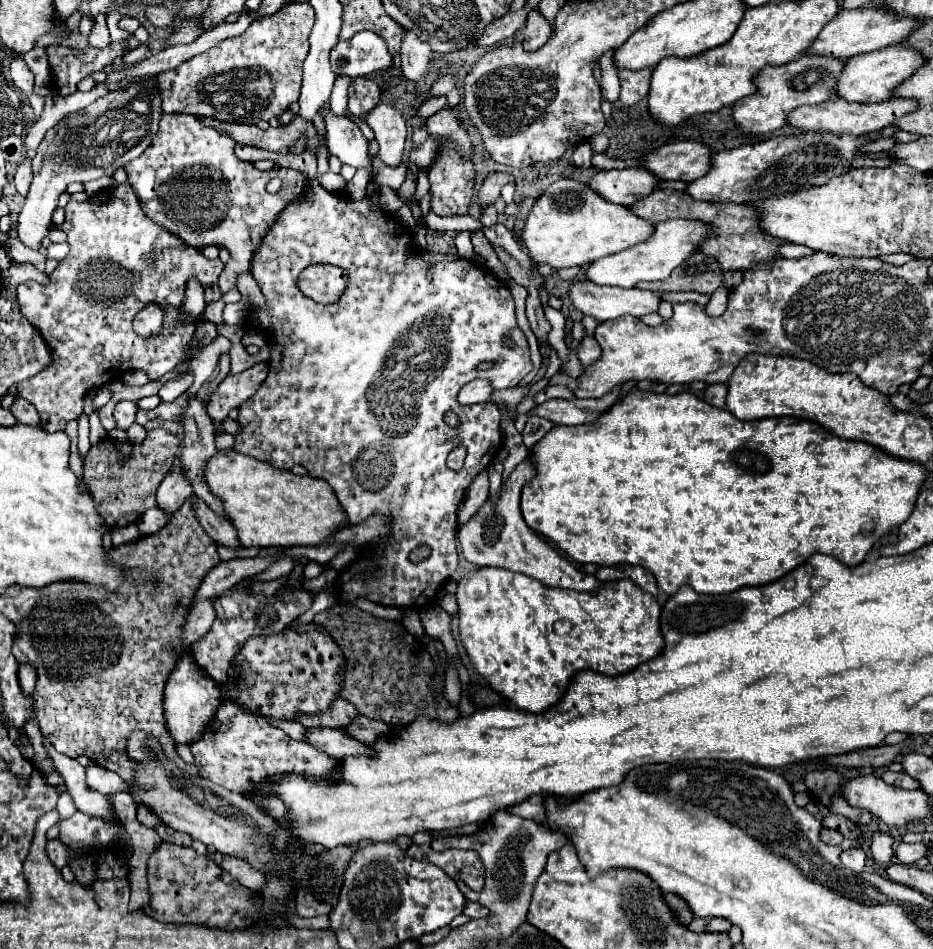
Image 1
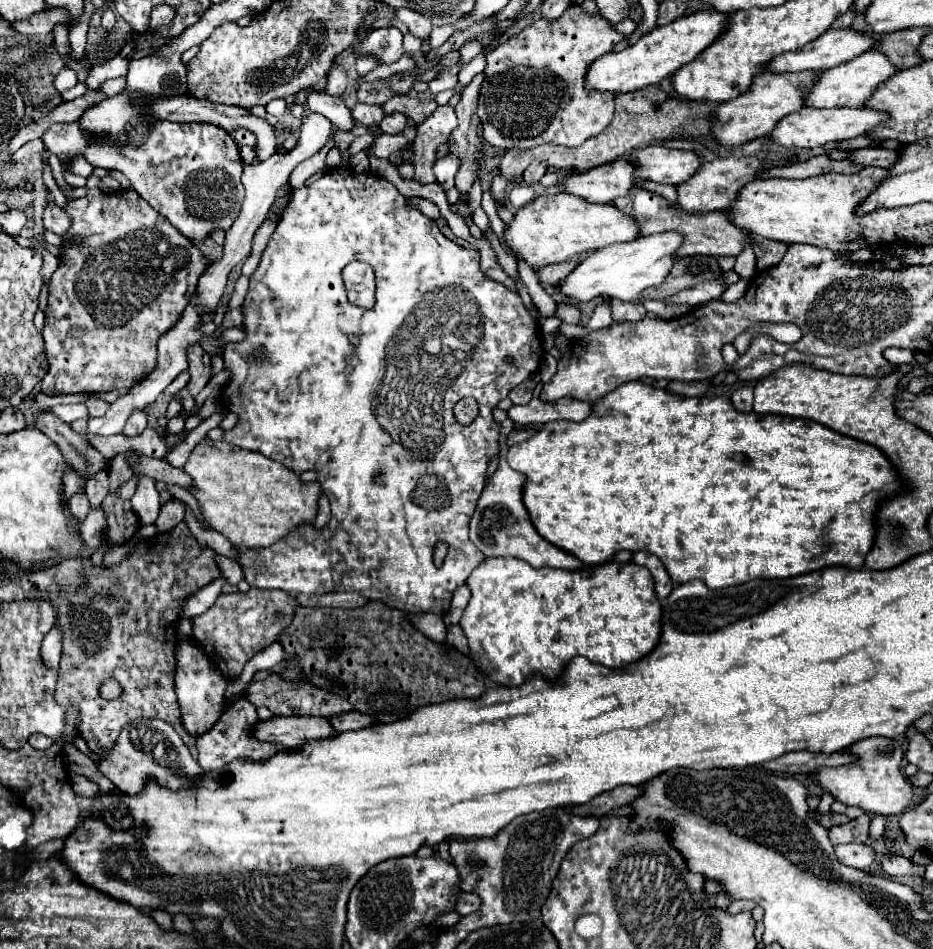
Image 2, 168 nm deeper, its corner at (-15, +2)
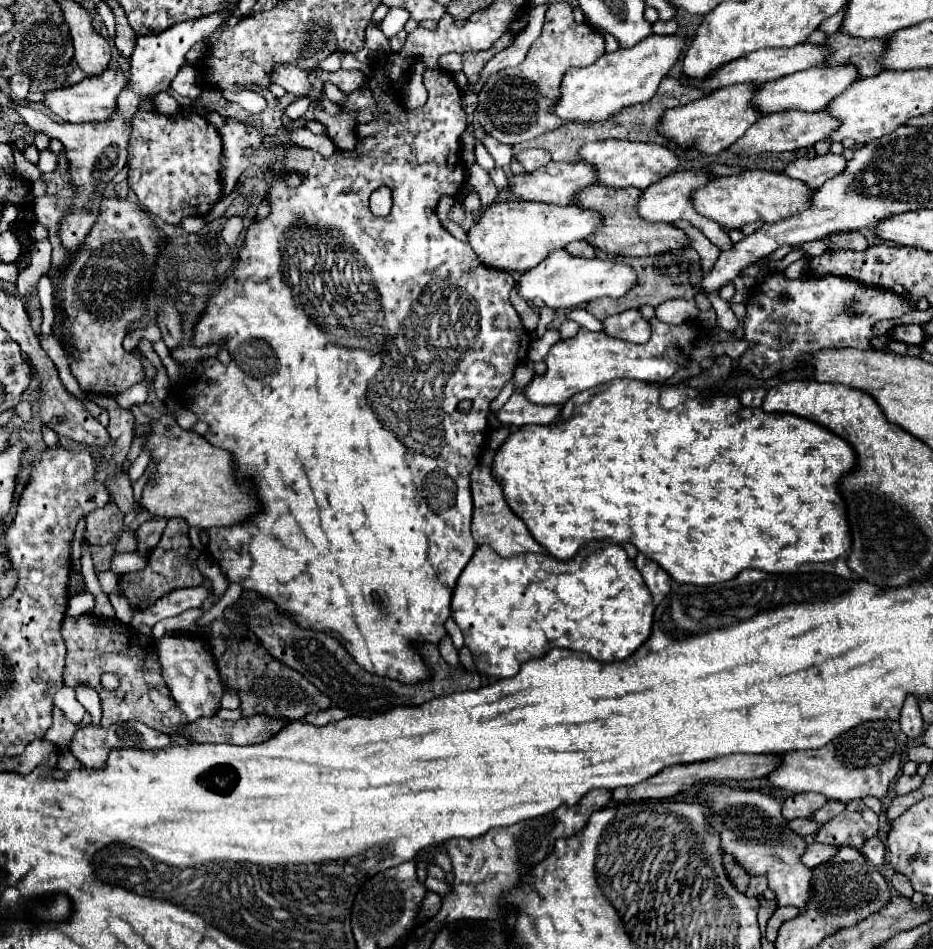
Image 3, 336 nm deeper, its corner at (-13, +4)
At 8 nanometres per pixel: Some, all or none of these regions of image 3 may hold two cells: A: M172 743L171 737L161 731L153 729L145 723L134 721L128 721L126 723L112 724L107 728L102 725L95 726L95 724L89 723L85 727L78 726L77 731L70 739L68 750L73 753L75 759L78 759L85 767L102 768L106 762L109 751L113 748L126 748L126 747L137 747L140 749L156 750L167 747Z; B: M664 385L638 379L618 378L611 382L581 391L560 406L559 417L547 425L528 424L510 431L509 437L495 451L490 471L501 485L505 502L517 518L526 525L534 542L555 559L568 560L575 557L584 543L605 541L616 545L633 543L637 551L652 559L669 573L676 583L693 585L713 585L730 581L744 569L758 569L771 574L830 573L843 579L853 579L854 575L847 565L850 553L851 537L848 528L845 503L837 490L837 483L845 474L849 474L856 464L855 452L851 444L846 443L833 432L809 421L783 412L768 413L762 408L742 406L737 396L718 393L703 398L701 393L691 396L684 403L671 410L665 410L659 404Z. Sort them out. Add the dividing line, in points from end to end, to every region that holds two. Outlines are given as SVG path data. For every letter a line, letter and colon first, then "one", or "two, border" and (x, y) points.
A: one
B: one

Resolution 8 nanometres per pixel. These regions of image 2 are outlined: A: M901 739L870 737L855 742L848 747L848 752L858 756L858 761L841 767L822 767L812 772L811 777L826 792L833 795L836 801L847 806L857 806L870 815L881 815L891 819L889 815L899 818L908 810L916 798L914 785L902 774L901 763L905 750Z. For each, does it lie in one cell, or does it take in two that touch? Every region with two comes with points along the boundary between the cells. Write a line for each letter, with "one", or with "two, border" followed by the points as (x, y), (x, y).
A: one

